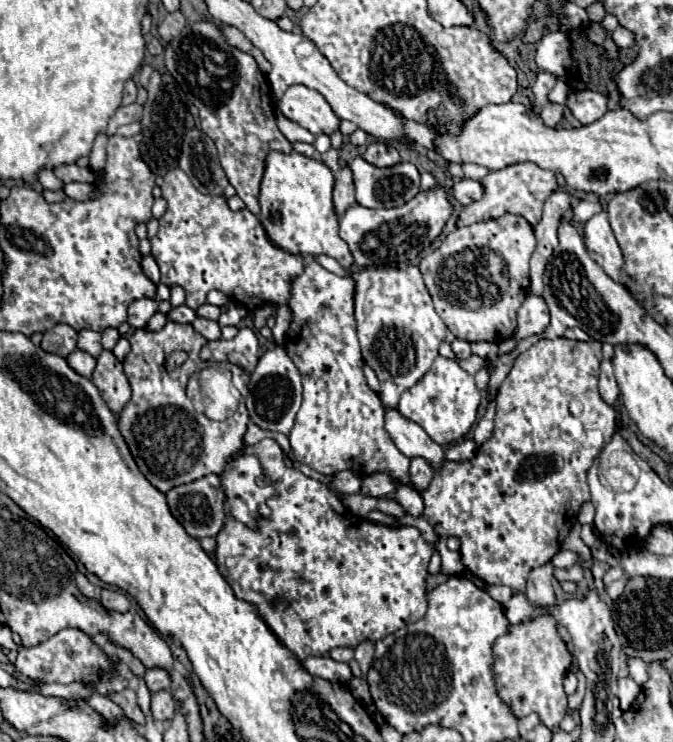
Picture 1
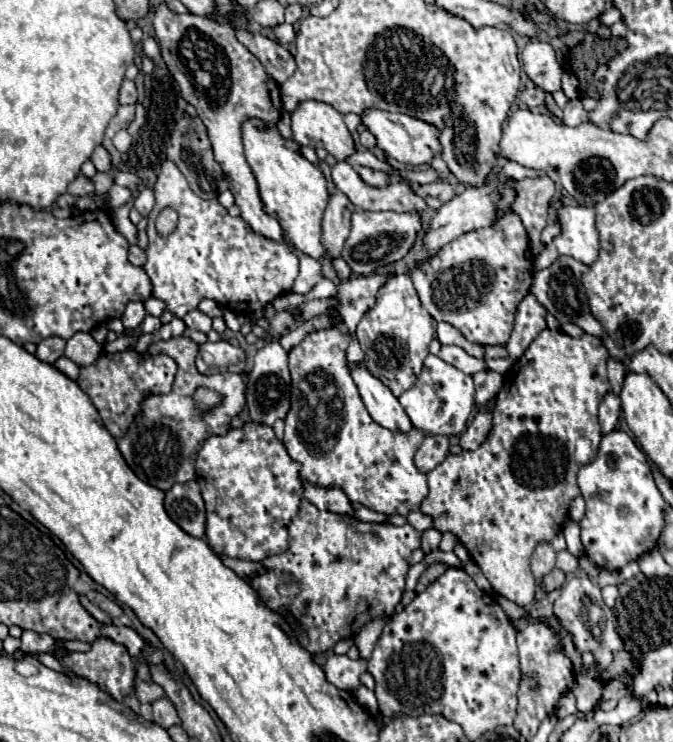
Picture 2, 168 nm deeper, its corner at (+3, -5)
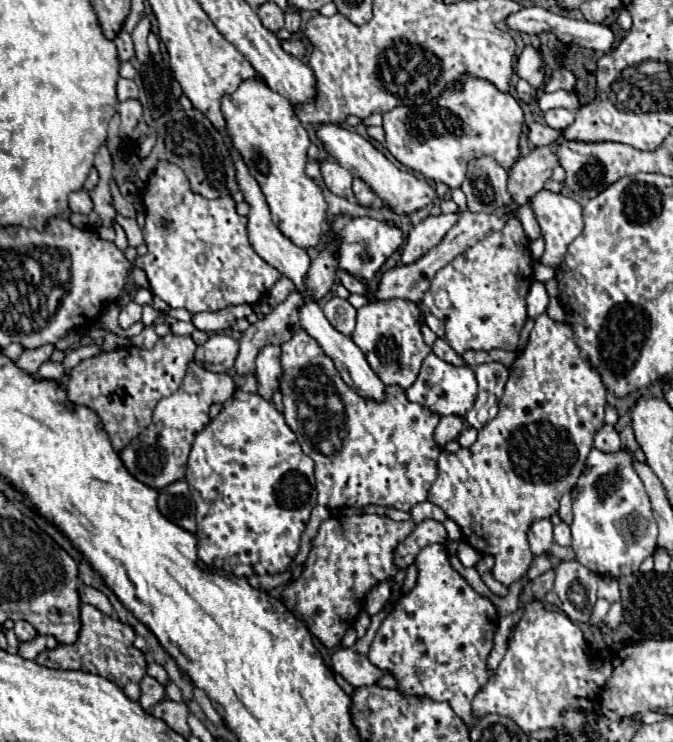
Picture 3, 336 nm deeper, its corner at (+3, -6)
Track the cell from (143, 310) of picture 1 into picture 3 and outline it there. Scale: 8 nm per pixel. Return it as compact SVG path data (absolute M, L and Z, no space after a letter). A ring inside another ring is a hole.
M128 302L120 312L120 326L128 330L132 324L140 322L140 318L142 318L142 306L136 302Z

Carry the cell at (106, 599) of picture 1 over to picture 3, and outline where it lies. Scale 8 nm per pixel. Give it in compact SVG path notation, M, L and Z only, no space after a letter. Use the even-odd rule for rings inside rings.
M90 586L80 588L80 600L86 602L86 604L92 604L92 606L96 606L96 608L100 608L100 612L104 612L104 614L108 614L108 616L114 614L114 608L112 608L112 604L108 602L108 598L106 598L100 590L96 590L96 588L90 588Z

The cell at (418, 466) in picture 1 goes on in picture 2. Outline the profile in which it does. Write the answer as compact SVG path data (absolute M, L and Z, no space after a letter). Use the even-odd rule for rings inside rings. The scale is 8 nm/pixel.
M428 435L422 441L422 445L420 445L420 449L418 449L416 457L414 457L416 467L422 473L432 471L448 455L448 449L446 447L450 447L450 437L446 437L446 435Z

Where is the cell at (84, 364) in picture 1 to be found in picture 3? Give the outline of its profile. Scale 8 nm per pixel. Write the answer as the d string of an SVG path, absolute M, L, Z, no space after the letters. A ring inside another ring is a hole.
M60 362L42 364L40 366L40 372L36 372L36 380L44 380L44 378L52 378L52 380L64 378L64 366Z

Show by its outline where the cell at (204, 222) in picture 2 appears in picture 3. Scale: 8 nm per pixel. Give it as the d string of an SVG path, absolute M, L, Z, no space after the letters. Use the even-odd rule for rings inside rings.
M160 160L156 172L142 190L142 200L146 206L144 240L148 252L144 256L138 256L134 264L146 272L152 294L162 298L170 308L186 308L190 312L206 312L206 310L214 312L238 304L254 306L266 296L266 292L274 286L274 282L280 280L282 274L266 260L262 260L248 242L246 216L236 214L236 202L232 200L232 196L216 200L206 200L202 196L196 196L188 188L188 178L184 176L184 172L176 164ZM162 220L168 220L170 224L162 228Z

